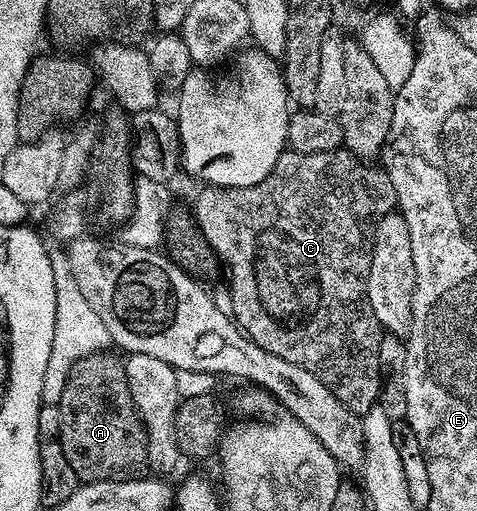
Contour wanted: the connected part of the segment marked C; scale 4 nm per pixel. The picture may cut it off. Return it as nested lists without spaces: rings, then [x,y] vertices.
[[[343,147],[329,153],[300,154],[285,151],[281,153],[278,163],[274,163],[270,175],[266,175],[266,179],[262,179],[262,183],[254,183],[250,187],[210,185],[201,188],[201,190],[201,193],[196,197],[196,218],[194,221],[208,246],[216,252],[217,258],[221,262],[228,261],[226,288],[233,299],[232,317],[237,326],[243,330],[249,339],[258,343],[258,347],[270,351],[270,355],[279,355],[281,359],[295,363],[298,367],[306,367],[306,371],[318,375],[318,379],[322,379],[322,383],[326,383],[326,387],[330,387],[330,391],[334,391],[334,395],[338,395],[338,399],[342,399],[342,403],[350,411],[363,415],[371,409],[377,408],[382,397],[382,388],[380,389],[382,374],[378,359],[378,343],[382,336],[382,330],[368,302],[368,276],[372,262],[372,242],[375,227],[386,214],[397,208],[394,183],[390,183],[390,179],[385,175],[383,168],[361,161],[349,149]]]

